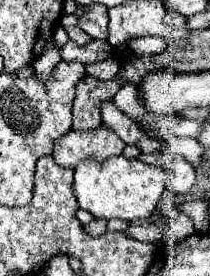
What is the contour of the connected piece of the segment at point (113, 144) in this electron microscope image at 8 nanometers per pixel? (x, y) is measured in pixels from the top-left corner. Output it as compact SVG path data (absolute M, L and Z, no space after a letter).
M106 125L90 131L68 131L68 135L54 141L54 161L62 167L74 167L86 157L104 161L122 153L126 143Z

